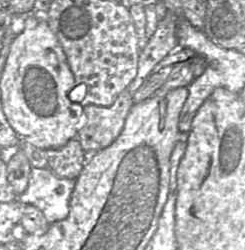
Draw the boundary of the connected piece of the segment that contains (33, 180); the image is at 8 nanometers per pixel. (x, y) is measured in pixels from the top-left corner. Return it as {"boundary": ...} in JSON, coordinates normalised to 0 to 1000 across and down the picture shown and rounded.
{"boundary":[[[200,668],[122,680],[106,760],[69,784],[90,816],[167,840],[200,896],[265,876],[310,720],[241,712]]]}

